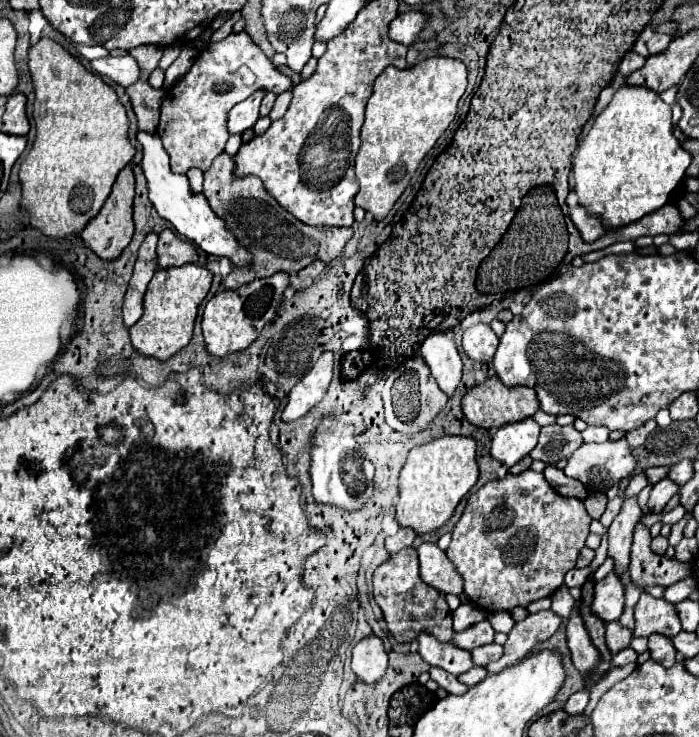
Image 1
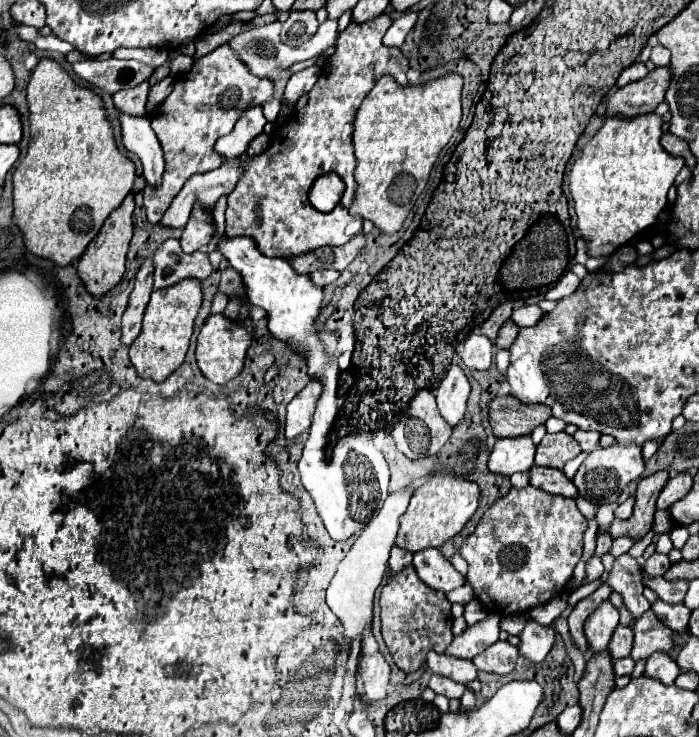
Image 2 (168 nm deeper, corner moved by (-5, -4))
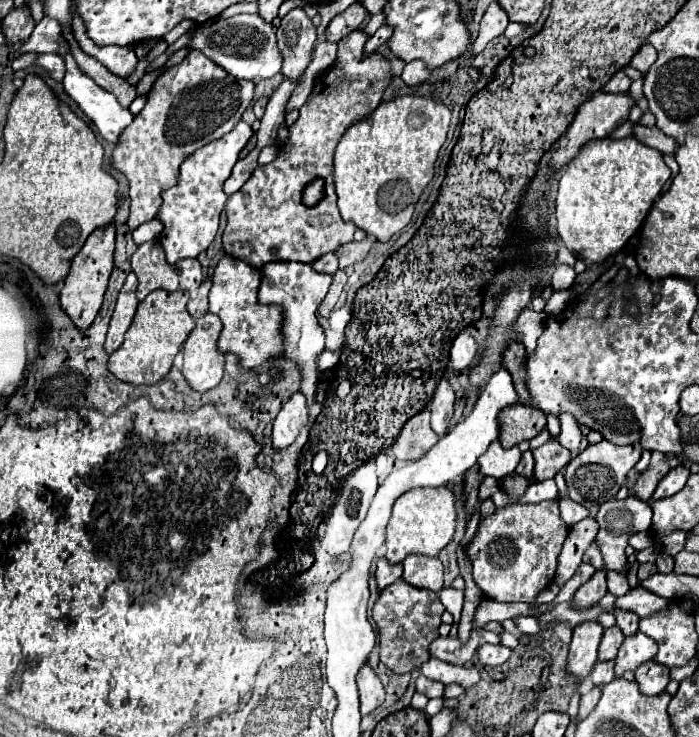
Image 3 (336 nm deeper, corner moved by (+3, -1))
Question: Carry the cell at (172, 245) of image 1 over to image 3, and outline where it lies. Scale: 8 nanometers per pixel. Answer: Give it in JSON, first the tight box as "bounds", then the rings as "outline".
{"bounds":[131,241,201,301],"outline":[[[157,241],[143,243],[131,257],[131,271],[137,275],[137,299],[143,301],[151,291],[195,291],[201,281],[201,263],[197,259],[177,261],[169,265]]]}

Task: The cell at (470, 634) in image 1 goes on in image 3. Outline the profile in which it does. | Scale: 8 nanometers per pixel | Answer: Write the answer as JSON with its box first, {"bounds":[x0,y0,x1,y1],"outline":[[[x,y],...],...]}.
{"bounds":[429,631,481,665],"outline":[[[473,631],[471,639],[467,645],[463,645],[459,639],[451,639],[451,637],[439,637],[429,645],[429,653],[435,659],[447,661],[451,665],[465,665],[477,651],[481,643],[481,633]]]}

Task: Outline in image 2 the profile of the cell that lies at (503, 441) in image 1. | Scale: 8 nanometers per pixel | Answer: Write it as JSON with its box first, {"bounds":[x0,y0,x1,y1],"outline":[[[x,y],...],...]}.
{"bounds":[489,436,535,476],"outline":[[[531,436],[499,438],[489,454],[489,470],[511,476],[515,472],[529,472],[535,458],[535,444]]]}

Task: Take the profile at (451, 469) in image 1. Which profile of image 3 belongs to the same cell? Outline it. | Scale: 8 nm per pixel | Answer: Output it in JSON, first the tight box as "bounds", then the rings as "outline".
{"bounds":[385,487,455,565],"outline":[[[449,487],[437,489],[411,489],[403,493],[393,505],[393,517],[387,523],[385,559],[395,565],[407,555],[437,557],[455,533],[455,495]]]}

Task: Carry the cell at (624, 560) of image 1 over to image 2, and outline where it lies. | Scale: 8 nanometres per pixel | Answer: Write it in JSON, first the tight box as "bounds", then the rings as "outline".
{"bounds":[607,554,651,620],"outline":[[[621,554],[615,558],[611,572],[607,574],[607,584],[619,592],[625,600],[625,606],[631,610],[633,618],[637,620],[645,610],[651,608],[647,598],[643,596],[643,584],[641,584],[641,566],[639,562],[629,554]]]}

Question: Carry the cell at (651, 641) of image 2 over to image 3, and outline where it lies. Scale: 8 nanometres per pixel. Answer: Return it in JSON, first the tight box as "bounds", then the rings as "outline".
{"bounds":[615,631,657,679],"outline":[[[641,631],[633,637],[627,637],[619,647],[615,657],[615,677],[619,679],[625,671],[635,671],[641,663],[657,655],[657,643],[651,637],[645,637]]]}

